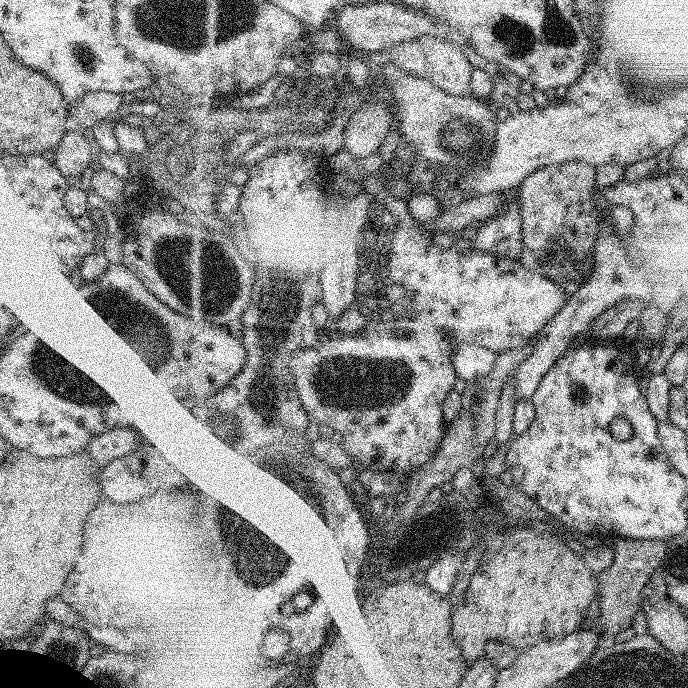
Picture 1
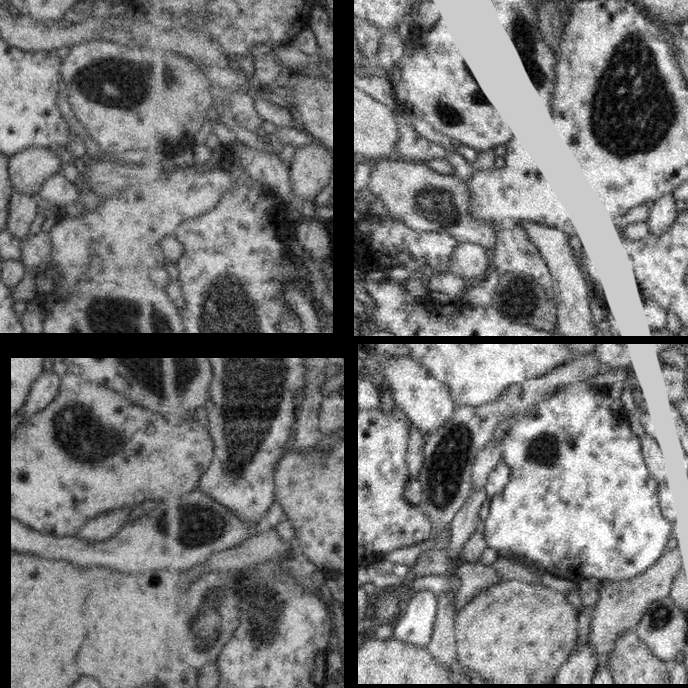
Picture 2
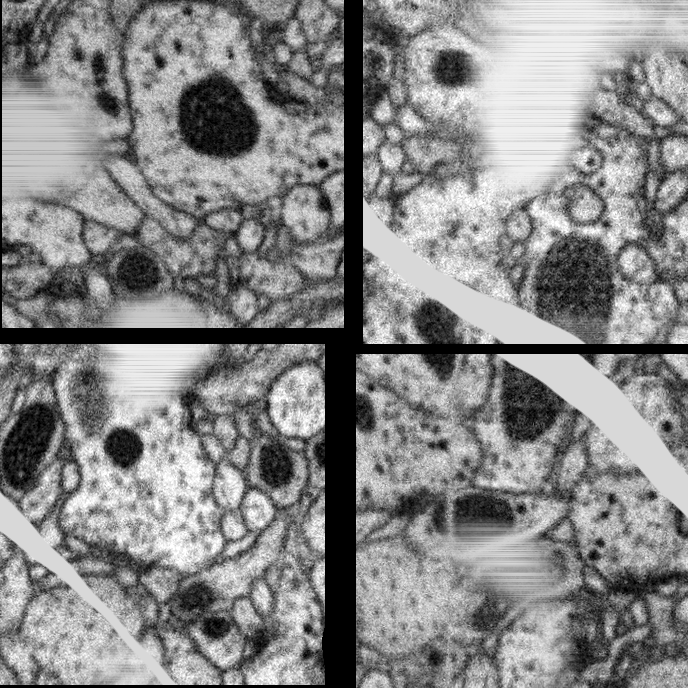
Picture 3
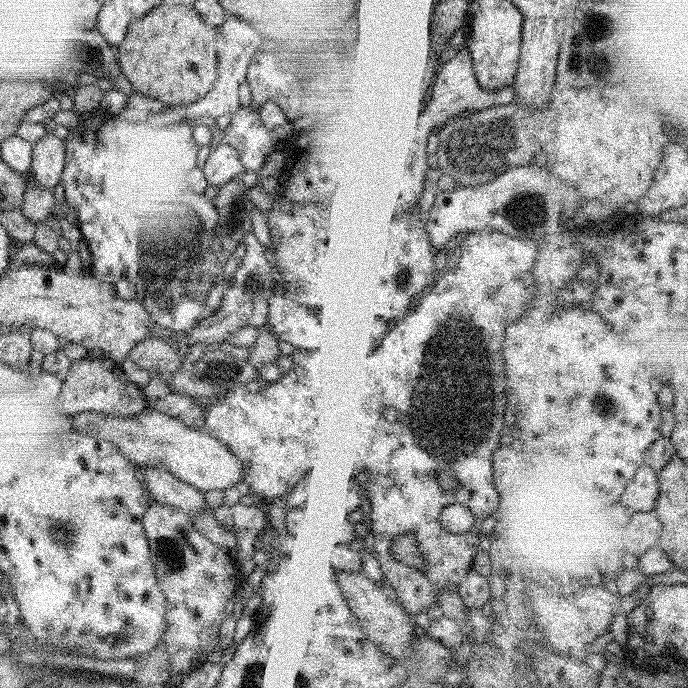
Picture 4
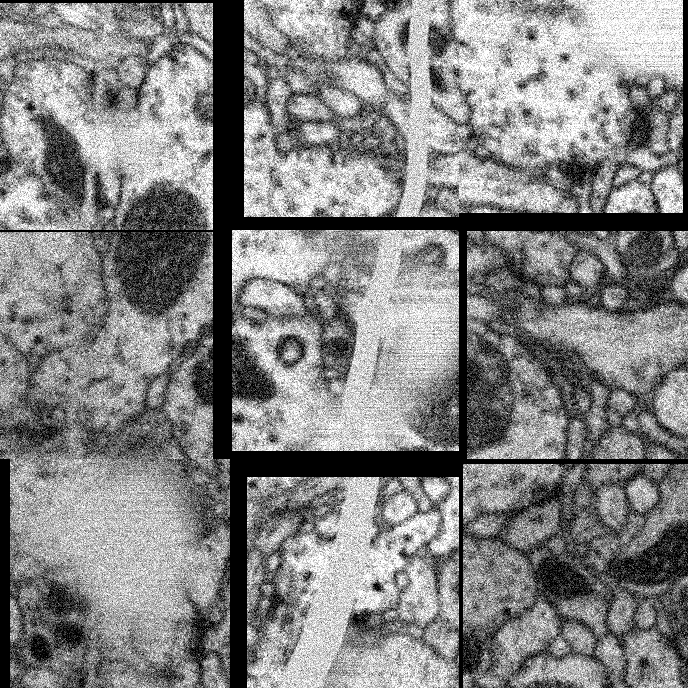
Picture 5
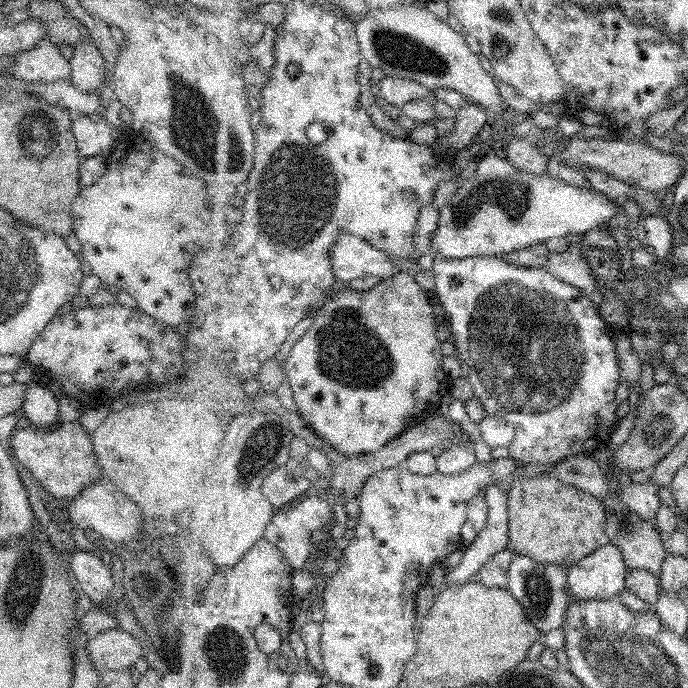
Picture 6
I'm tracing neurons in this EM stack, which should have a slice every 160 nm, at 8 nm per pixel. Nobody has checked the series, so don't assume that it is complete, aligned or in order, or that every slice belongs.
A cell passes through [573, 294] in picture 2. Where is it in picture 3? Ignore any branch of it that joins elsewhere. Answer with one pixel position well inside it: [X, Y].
[126, 172]

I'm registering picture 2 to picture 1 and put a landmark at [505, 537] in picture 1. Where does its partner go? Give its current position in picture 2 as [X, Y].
[484, 598]

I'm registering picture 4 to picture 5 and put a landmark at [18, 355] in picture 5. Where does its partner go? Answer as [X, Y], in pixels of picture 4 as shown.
[601, 311]

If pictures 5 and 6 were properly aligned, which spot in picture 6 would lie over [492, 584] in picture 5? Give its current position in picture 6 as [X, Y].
[564, 538]

